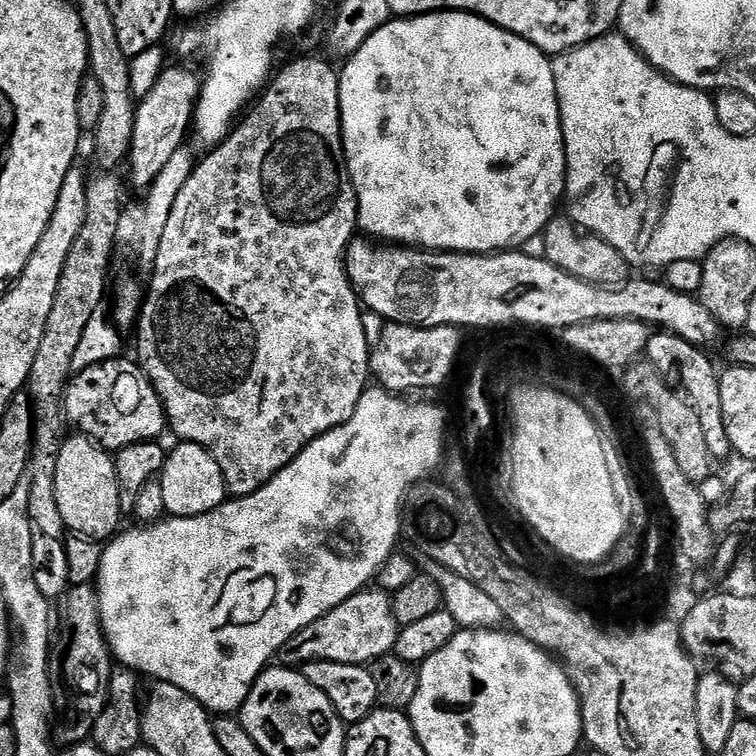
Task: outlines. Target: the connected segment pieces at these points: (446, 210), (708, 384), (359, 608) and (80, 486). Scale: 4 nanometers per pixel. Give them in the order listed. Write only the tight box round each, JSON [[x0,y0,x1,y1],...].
[[339,12,566,254],[647,335,733,461],[278,586,402,666],[53,434,122,540]]

